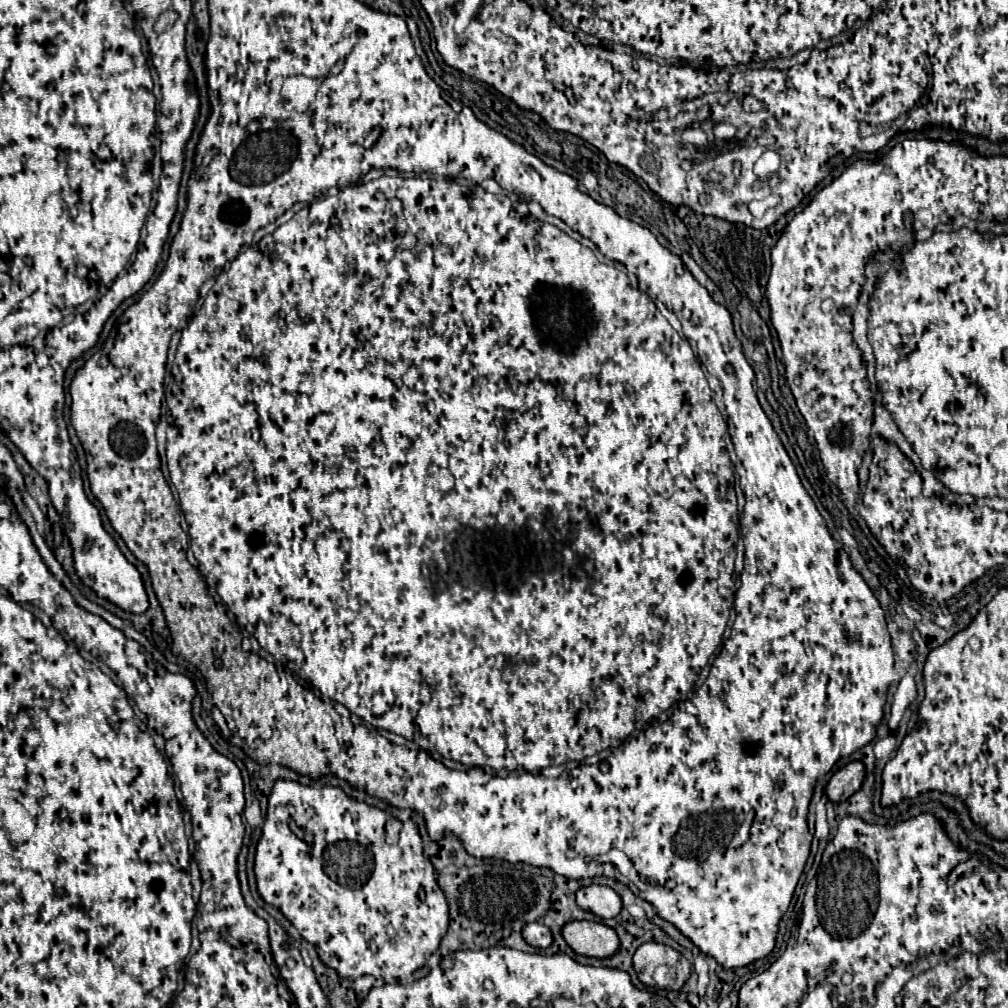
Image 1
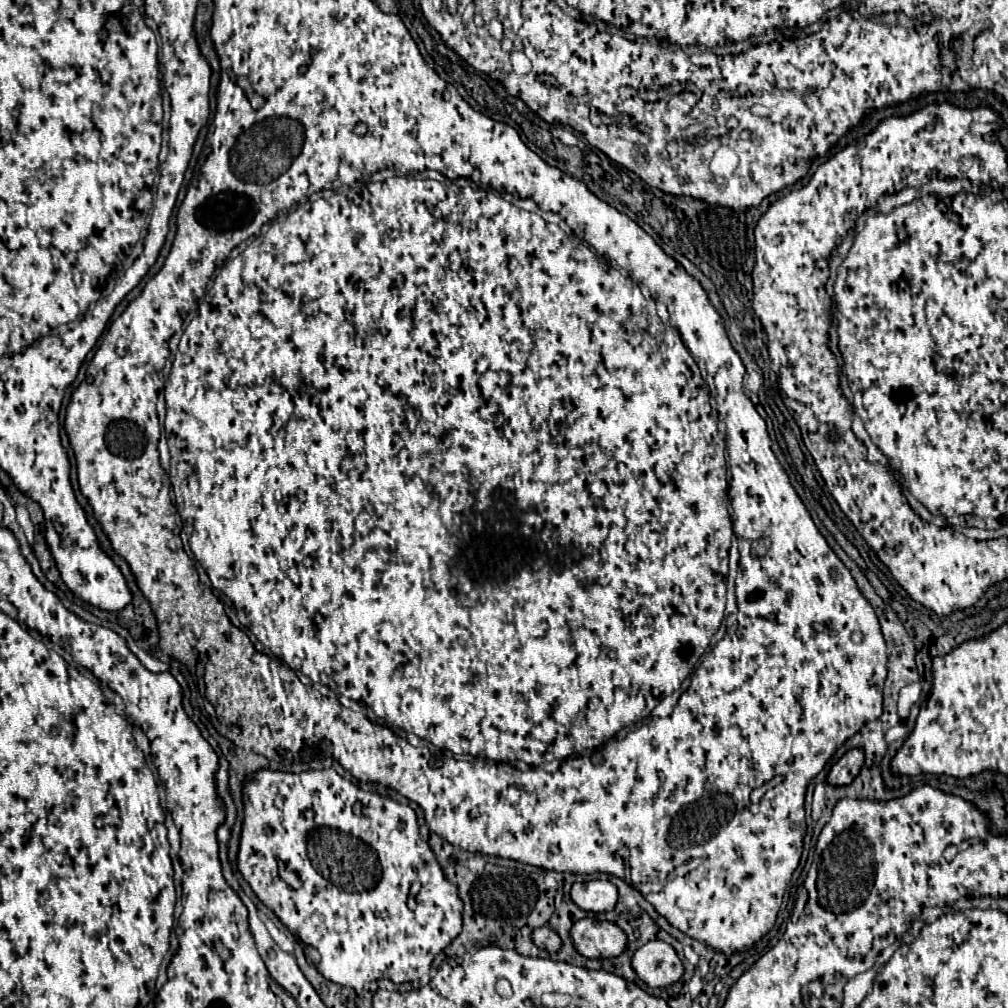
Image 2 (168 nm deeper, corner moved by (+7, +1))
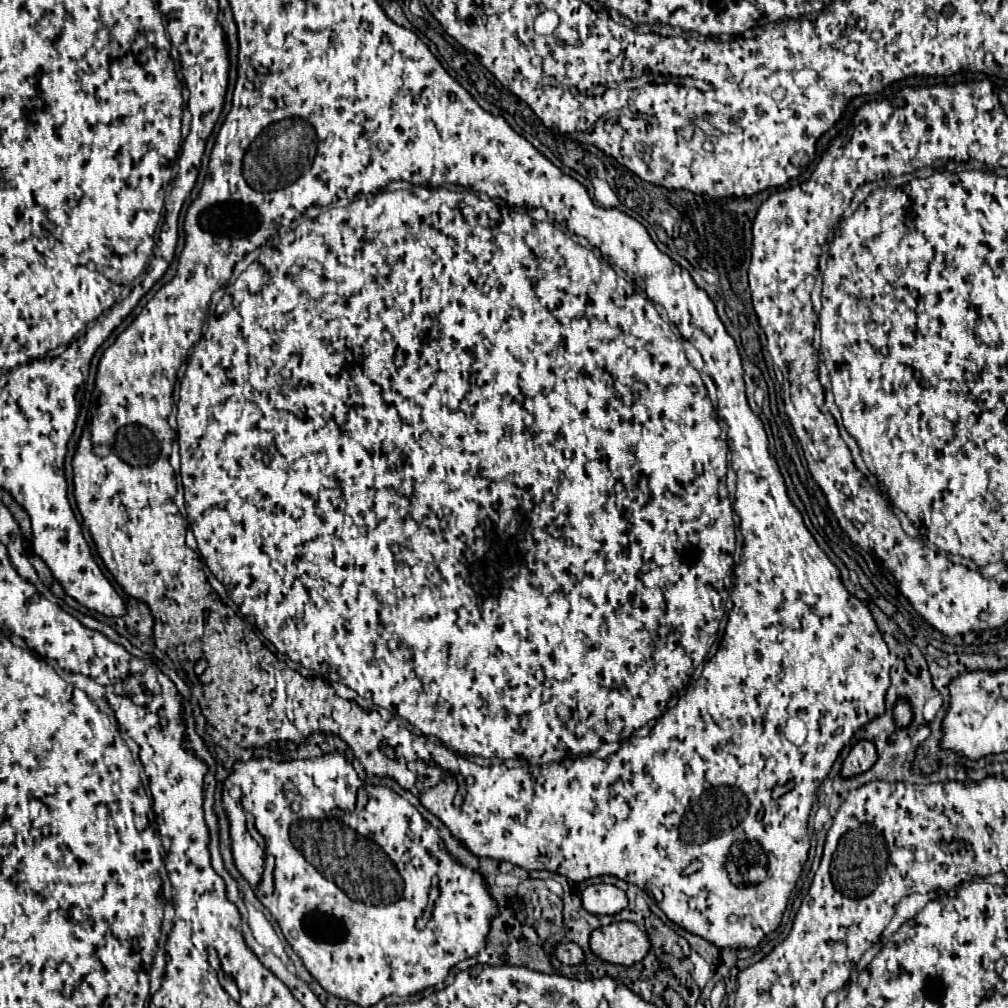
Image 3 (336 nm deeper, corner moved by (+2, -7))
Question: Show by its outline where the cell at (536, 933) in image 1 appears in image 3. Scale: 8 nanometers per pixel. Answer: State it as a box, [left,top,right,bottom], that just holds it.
[554,941,584,965]

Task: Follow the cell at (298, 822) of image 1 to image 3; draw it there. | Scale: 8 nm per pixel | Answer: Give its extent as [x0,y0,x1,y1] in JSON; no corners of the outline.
[224,753,498,1007]

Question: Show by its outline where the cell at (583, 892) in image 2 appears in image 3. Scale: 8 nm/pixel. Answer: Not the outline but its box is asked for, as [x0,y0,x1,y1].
[582,885,626,915]

